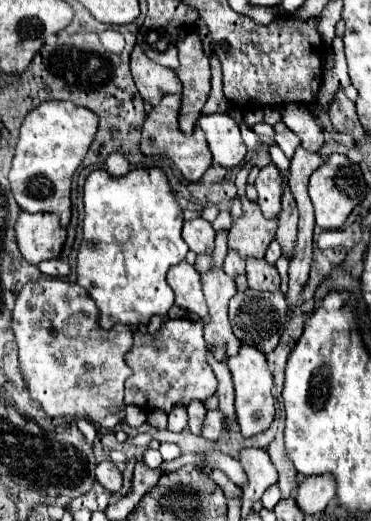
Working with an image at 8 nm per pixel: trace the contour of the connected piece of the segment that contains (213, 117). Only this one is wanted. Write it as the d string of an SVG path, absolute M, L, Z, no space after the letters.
M208 114L198 118L198 126L206 134L208 148L216 164L224 168L238 168L246 156L246 146L238 124L228 114Z

